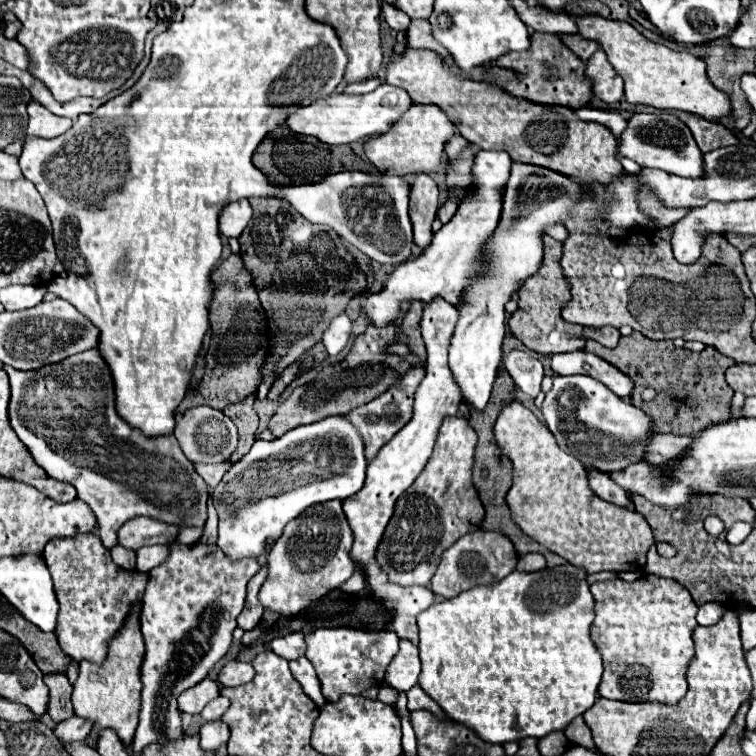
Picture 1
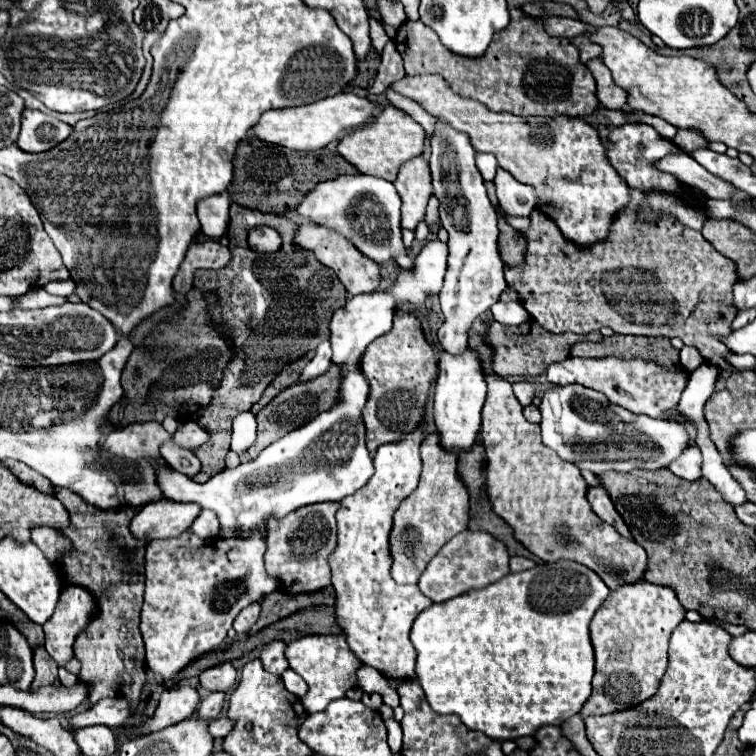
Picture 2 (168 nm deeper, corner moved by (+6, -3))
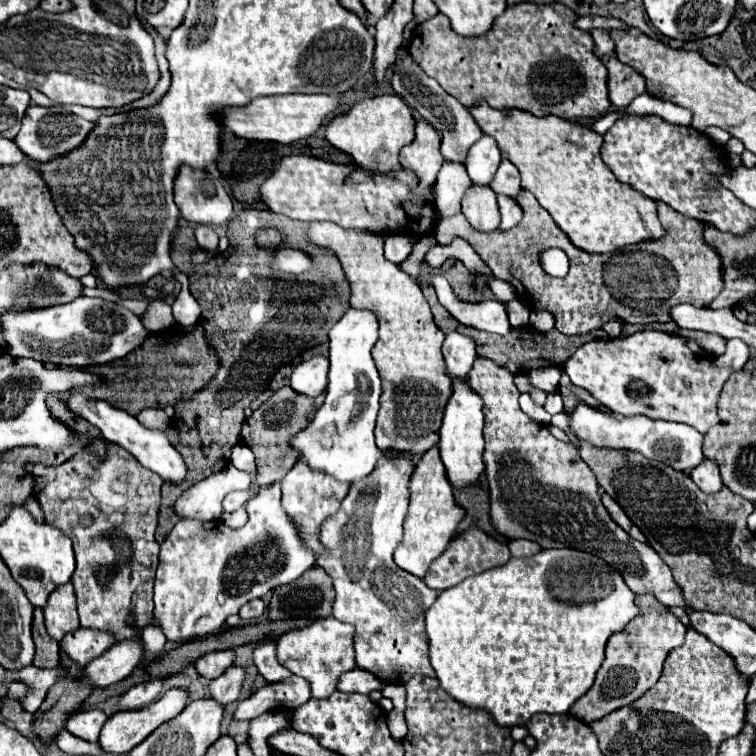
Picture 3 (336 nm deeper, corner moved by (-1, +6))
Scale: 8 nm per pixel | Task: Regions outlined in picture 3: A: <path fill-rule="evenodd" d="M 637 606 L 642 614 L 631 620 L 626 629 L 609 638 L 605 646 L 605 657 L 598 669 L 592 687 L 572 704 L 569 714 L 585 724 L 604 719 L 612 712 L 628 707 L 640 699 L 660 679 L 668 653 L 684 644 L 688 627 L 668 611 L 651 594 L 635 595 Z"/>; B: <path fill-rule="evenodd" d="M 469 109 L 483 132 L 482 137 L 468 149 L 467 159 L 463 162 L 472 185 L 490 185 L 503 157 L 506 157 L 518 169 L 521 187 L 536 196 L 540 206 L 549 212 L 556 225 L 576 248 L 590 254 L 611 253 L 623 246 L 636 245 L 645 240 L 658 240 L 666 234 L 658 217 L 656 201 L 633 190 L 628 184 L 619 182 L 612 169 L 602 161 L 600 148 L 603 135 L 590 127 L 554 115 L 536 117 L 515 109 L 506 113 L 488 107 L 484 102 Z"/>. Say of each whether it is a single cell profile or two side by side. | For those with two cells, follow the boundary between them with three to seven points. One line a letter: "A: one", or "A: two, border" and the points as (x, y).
A: one
B: two, border (483, 134), (486, 133), (496, 142), (503, 156)

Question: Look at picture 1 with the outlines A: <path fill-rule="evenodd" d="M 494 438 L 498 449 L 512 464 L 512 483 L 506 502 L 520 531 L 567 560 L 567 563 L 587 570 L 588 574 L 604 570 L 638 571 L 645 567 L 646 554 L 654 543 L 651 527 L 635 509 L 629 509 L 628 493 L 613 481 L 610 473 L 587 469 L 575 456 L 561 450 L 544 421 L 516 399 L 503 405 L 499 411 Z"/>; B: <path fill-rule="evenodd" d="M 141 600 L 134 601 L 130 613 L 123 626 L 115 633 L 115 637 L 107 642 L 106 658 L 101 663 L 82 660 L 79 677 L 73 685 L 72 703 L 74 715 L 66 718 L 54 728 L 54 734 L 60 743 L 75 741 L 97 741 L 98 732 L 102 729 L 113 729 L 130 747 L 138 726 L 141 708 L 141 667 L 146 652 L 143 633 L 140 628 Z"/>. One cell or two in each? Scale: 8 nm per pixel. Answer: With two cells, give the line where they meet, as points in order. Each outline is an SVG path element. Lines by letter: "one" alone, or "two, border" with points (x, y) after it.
A: two, border (589, 469), (587, 474), (589, 487), (602, 499), (628, 509)
B: two, border (74, 715), (89, 718), (93, 722), (89, 732), (89, 739)

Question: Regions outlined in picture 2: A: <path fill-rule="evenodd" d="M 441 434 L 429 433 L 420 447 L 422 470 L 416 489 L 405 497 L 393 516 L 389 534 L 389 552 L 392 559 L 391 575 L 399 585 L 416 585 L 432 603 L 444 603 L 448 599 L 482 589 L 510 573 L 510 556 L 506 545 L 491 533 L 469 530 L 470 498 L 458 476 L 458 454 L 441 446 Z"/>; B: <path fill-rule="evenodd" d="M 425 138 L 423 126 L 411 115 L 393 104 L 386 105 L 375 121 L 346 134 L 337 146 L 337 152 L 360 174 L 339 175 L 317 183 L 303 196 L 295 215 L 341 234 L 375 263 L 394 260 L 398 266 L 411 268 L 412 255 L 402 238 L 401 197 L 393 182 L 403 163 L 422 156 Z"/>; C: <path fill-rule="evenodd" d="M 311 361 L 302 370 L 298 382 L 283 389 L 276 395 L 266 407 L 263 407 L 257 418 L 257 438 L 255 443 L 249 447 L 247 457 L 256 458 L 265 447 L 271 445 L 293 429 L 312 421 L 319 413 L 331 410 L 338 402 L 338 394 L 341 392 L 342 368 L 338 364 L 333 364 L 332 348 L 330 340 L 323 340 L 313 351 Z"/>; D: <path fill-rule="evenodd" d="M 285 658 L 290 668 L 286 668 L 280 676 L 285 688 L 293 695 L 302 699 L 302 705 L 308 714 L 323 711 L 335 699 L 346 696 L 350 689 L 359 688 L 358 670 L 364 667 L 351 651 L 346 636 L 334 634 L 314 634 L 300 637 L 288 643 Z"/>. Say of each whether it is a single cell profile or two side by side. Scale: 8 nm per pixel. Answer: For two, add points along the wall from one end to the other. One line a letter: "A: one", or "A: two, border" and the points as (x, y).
A: two, border (467, 529), (455, 534), (432, 557), (420, 574), (416, 584)
B: two, border (360, 174), (379, 176), (392, 182)
C: two, border (332, 363), (326, 371), (318, 376), (307, 381), (298, 382)
D: two, border (289, 668), (292, 668), (308, 687), (307, 692), (302, 698)

